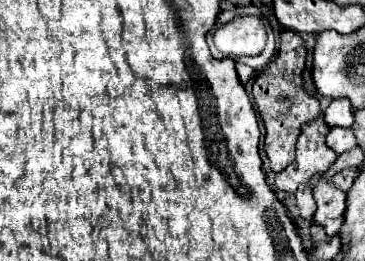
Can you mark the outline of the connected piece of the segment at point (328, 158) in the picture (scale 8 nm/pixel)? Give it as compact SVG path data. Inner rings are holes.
M323 118L303 126L303 134L297 142L295 162L275 178L275 186L279 190L295 192L299 184L308 183L315 174L325 174L335 164L339 154L325 144L327 134L329 126L323 122Z

